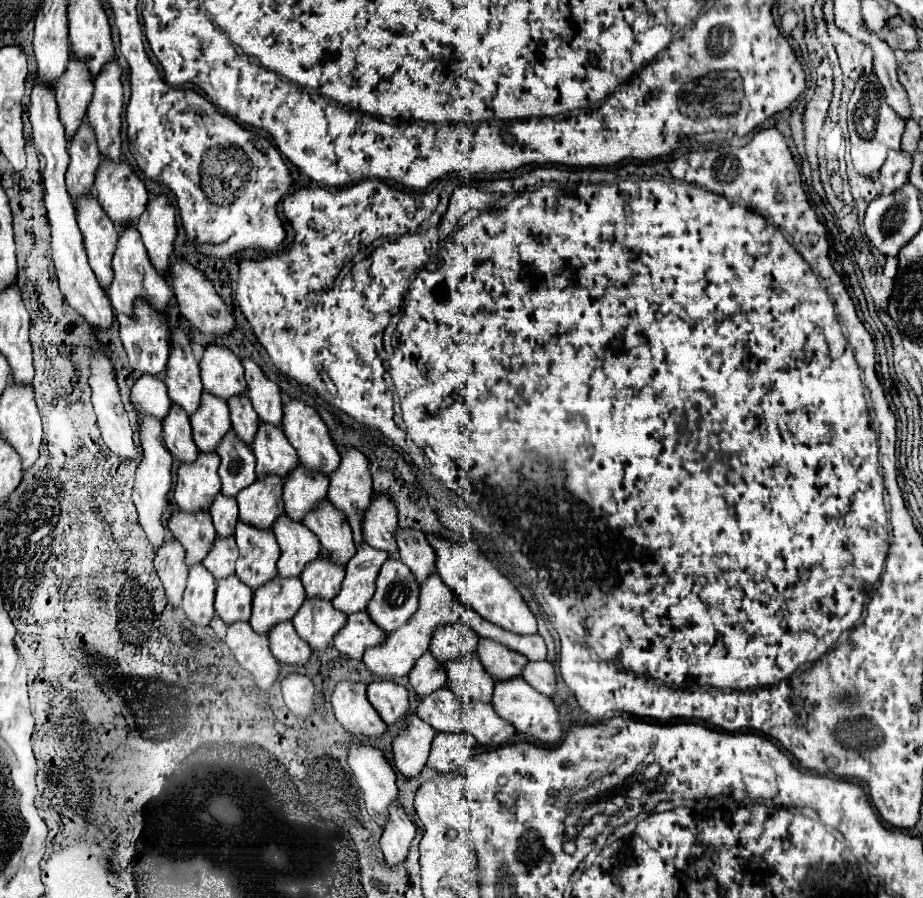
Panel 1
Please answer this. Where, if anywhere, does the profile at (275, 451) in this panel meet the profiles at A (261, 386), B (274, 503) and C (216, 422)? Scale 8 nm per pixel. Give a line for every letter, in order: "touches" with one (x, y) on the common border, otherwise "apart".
A: touches (270, 424)
B: touches (271, 475)
C: apart

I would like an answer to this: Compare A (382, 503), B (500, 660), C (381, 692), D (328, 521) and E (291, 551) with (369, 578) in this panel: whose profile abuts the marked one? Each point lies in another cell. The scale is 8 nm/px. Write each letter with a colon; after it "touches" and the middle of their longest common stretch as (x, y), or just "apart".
A: touches (377, 548)
B: apart
C: apart
D: touches (352, 557)
E: apart

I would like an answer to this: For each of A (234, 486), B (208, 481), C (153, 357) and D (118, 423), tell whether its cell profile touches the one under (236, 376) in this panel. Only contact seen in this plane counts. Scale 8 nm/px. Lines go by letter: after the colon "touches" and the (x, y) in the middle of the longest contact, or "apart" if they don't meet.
A: apart
B: apart
C: apart
D: apart

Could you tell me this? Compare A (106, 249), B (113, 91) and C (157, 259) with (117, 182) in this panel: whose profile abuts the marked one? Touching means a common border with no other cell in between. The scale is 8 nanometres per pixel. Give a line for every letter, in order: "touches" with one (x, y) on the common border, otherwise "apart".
A: touches (105, 211)
B: touches (112, 160)
C: touches (143, 212)

